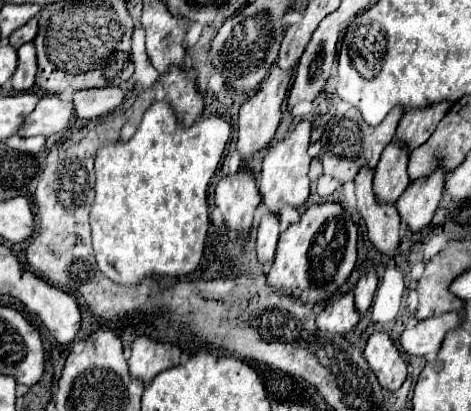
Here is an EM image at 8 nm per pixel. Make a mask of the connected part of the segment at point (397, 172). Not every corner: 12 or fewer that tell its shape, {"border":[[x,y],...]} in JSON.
{"border":[[399,139],[385,147],[373,189],[395,203],[409,187],[409,149]]}

